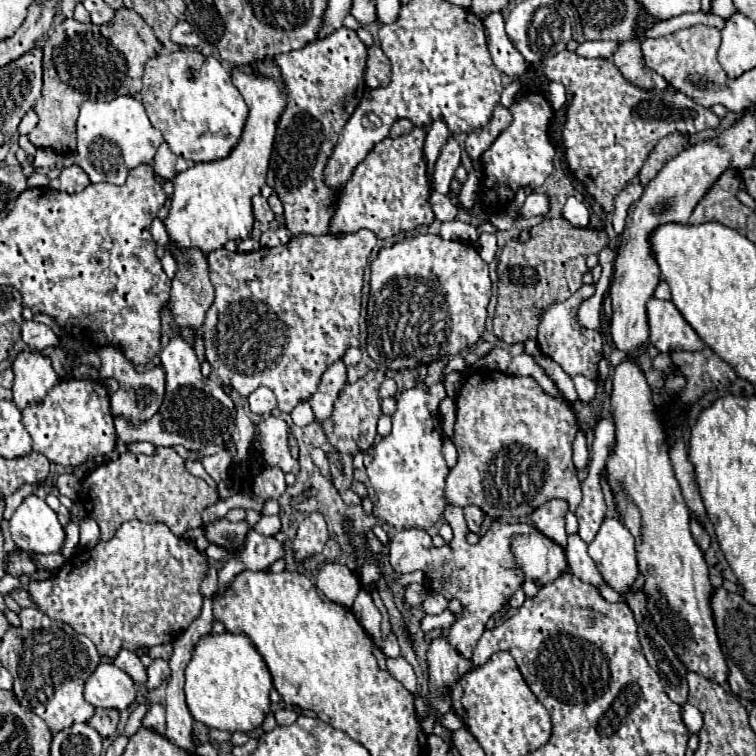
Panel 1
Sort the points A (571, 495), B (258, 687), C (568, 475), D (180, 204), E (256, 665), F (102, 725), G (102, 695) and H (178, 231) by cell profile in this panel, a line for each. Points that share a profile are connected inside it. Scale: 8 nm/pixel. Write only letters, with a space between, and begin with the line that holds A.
A C
B E
D H
F
G

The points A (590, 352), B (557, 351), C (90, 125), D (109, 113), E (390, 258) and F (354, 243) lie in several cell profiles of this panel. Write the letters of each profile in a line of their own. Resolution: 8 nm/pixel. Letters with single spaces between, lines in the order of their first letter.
A B
C D
E
F

